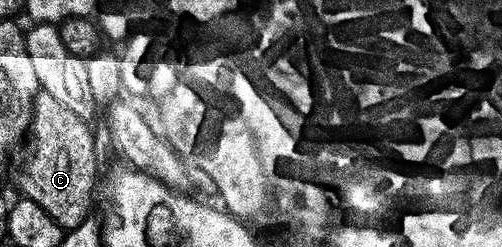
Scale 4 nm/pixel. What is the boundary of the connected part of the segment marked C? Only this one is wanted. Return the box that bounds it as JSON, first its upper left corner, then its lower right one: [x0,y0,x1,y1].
[23,91,99,230]

